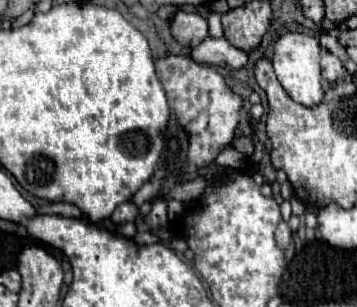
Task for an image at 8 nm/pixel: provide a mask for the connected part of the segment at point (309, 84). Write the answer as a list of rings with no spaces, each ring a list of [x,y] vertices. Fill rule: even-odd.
[[[285,32],[283,36],[277,38],[273,46],[273,68],[275,74],[283,86],[283,90],[299,104],[313,108],[321,102],[323,98],[323,88],[321,88],[321,46],[315,36],[299,34],[299,32]]]

